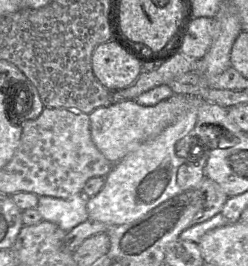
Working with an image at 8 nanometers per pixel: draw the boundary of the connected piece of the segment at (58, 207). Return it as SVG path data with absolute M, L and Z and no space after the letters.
M75 194L67 199L51 196L38 196L37 211L43 221L56 224L66 233L89 219L86 203L87 198Z

